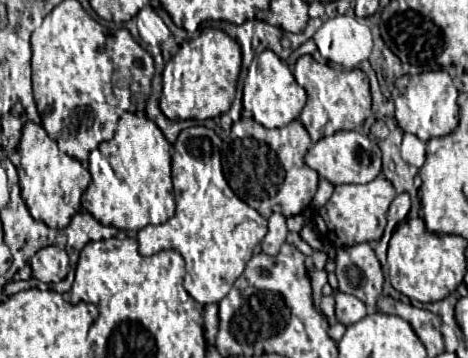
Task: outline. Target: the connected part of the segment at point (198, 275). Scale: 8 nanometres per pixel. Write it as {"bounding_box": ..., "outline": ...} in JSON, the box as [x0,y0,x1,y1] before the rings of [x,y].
{"bounding_box":[137,127,267,305],"outline":[[[189,127],[179,133],[177,141],[173,143],[173,161],[171,161],[172,183],[175,187],[175,201],[177,201],[175,215],[161,225],[149,225],[141,229],[137,237],[141,255],[153,255],[163,249],[175,249],[183,255],[187,263],[185,291],[201,305],[219,303],[227,295],[227,291],[233,287],[235,279],[243,273],[247,261],[251,259],[253,247],[259,245],[261,239],[267,235],[267,219],[263,219],[253,207],[243,203],[227,185],[217,147],[221,147],[221,139],[213,129]]]}

